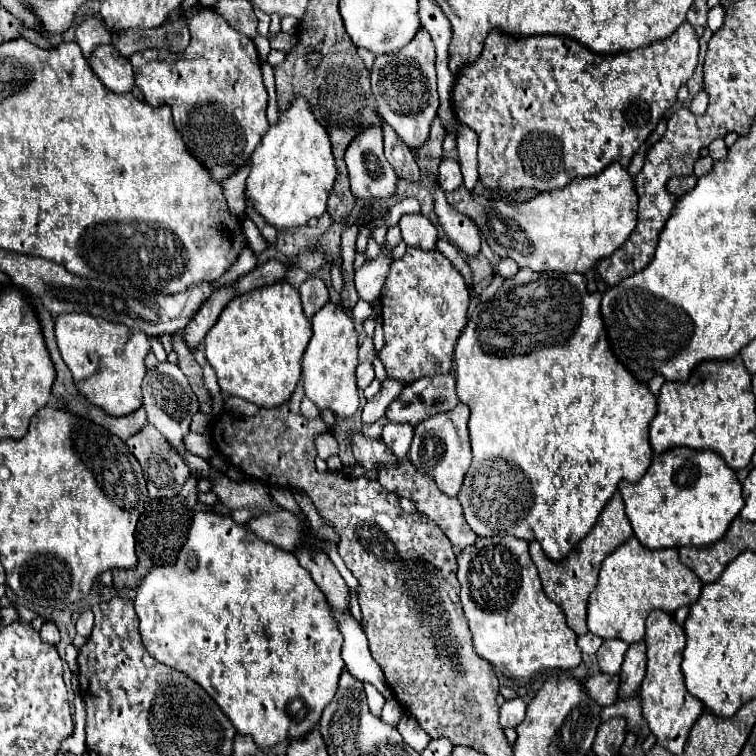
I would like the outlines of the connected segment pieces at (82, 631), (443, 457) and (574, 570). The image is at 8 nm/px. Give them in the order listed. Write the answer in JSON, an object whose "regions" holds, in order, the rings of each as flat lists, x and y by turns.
{"regions":[[[86,609,76,623,76,631,78,635,82,635,84,639,88,639,88,635,92,635,92,627,94,627,94,613,90,609]],[[458,403,458,407,454,407,454,411,434,415,434,417,418,423,418,427,414,429,414,441,412,441,408,461,418,471,430,475,436,481,438,489,442,493,446,493,448,497,456,497,456,493,460,491,464,473,468,471,470,461,472,461,466,423,468,423,468,407]],[[616,491,614,497,610,499,610,503,604,507,604,511,598,517,598,523,594,525,594,529,574,547,574,551,570,551,570,555,562,561,562,563,554,563,550,561,542,549,538,547,538,543,530,543,530,555,534,565,538,567,540,579,542,579,542,587,544,593,548,595,548,599,552,599,566,615,568,625,578,633,584,635,588,631,586,627,586,607,588,607,588,595,594,591,594,587,598,585,598,575,600,575,600,567,602,561,616,551,622,543,626,543,630,537,634,537,632,525,626,517,624,511,624,501,620,497,620,493]]]}

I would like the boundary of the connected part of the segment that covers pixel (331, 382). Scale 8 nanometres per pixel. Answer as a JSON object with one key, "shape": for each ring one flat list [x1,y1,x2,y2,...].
{"shape":[[326,303,312,317,314,335,302,357,302,385,304,395,320,409,328,409,338,417,352,417,358,411,358,387,356,387,356,367,358,367,358,341,352,319,342,307]]}

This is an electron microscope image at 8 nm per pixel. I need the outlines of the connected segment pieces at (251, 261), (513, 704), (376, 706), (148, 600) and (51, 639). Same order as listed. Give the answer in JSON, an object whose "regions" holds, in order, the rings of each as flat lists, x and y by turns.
{"regions":[[[244,249,244,251,238,255,234,267,230,267,215,284,217,286,222,286,231,281,235,281,239,277,244,276,244,273,248,273,250,269,254,269,254,265,256,265,256,257,254,257,252,249]],[[516,697,512,701,506,701,500,707,500,727,502,729,516,727,524,719,524,713,526,713,526,703,520,697]],[[364,683,364,689,366,689,366,697,368,697,368,705,370,705,372,715,380,717,382,707,384,707,384,699,382,699,382,695,380,695,380,693,378,693,374,687,370,687,368,683]],[[210,511,192,513,192,525,190,525,186,543,178,553,176,563,154,567,144,577,144,581,136,589,134,607,140,617,140,635,142,635,142,643,144,643,146,651,156,661,184,673,192,681,196,681,220,705,220,709,232,721,236,731,242,735,250,735,258,747,272,747,286,739,304,739,310,731,316,729,324,707,334,699,334,693,338,689,338,679,344,669,344,661,340,657,342,635,330,613,326,597,316,587,316,583,310,579,310,573,304,567,300,567,298,559,292,553,286,553,266,541,260,541,244,525,236,525,228,515,216,515]],[[50,621,44,623,44,627,40,629,40,637,44,639,44,643,50,643,50,645,58,645,58,641,60,641,60,633,58,633,56,625]]]}

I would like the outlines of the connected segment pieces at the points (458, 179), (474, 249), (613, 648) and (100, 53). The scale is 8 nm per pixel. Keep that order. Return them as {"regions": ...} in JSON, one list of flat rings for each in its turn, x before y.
{"regions":[[[444,157,442,163,440,163,438,187,444,193,450,193,450,191,456,191,460,185,462,185,462,173,460,173,458,161,456,159,450,159,450,157]],[[438,187,434,189,434,201,436,201,436,215,448,239,466,255,476,255,480,251,480,235,478,235,476,225,468,217,454,211,446,203,446,195,442,195]],[[608,639,602,643,598,649,598,665,600,671,606,675,616,675,620,671,620,665,624,661,624,655,628,651,628,645,622,643,620,639]],[[100,45,90,57,90,67,98,79,114,93,130,93,136,87,134,67,112,45]]]}

